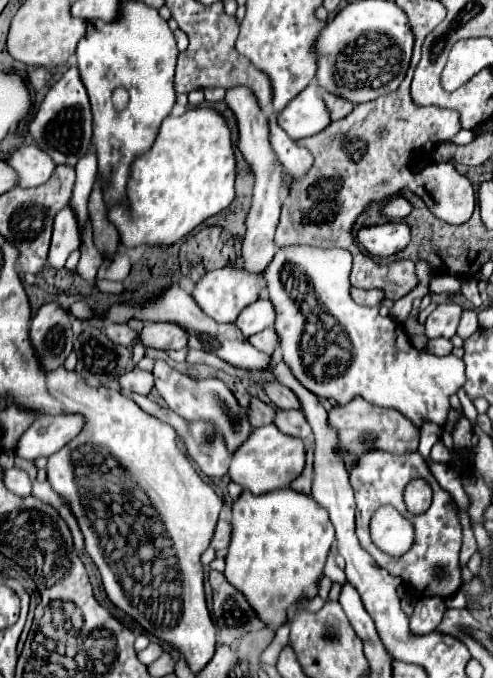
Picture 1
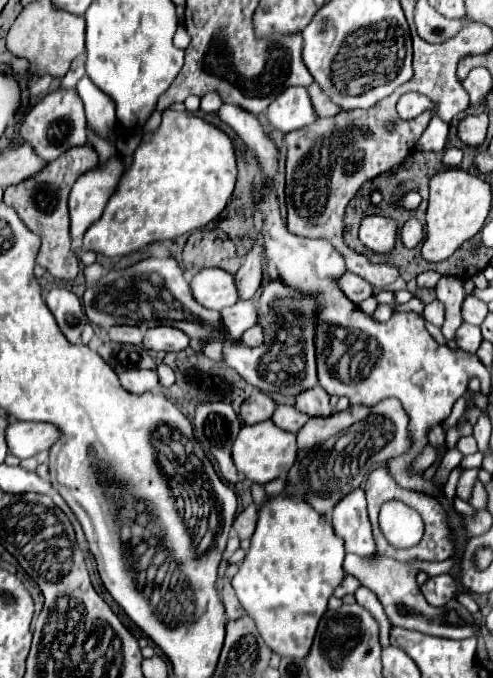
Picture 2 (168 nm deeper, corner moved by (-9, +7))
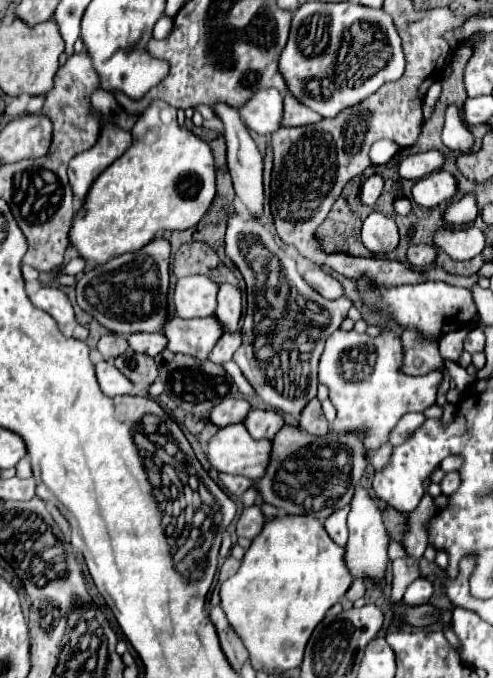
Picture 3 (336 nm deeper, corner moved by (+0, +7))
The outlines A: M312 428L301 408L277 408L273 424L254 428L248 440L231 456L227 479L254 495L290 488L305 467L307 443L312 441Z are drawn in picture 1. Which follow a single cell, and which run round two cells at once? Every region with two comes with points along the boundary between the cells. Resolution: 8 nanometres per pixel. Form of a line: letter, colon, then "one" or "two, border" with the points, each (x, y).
A: two, border (272, 424), (275, 424), (287, 434), (301, 438), (306, 443)

